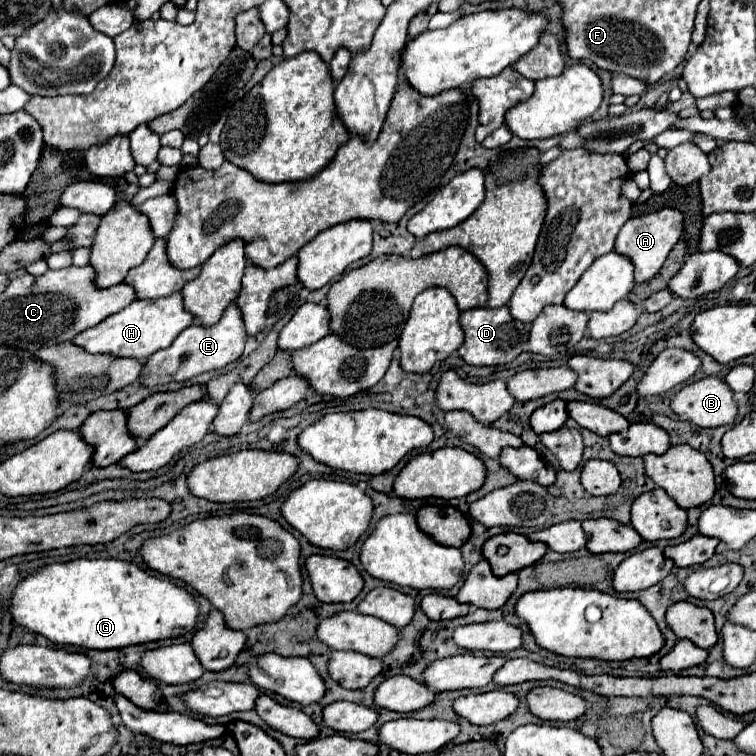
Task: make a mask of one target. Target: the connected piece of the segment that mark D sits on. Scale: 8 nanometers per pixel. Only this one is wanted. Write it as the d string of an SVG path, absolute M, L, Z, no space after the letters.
M507 306L501 308L471 308L461 312L461 326L465 330L465 342L459 348L461 358L471 366L497 366L515 360L521 352L527 350L529 330L523 322L515 320Z

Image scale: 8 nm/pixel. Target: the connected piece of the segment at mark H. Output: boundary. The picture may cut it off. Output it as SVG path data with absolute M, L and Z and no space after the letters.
M173 292L171 296L159 300L135 300L127 308L111 314L97 326L77 334L73 342L85 348L91 354L113 354L113 356L127 356L145 362L157 350L171 346L171 342L195 322L195 318L185 310L181 292Z

